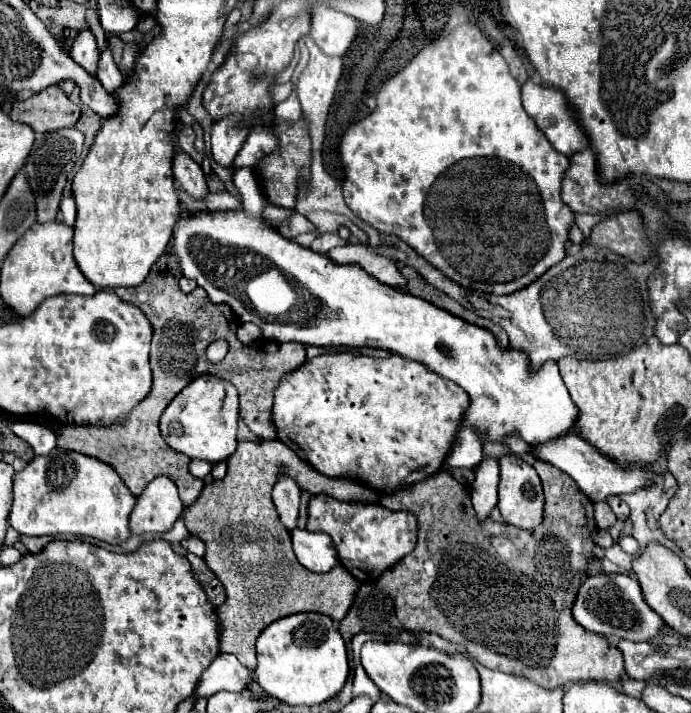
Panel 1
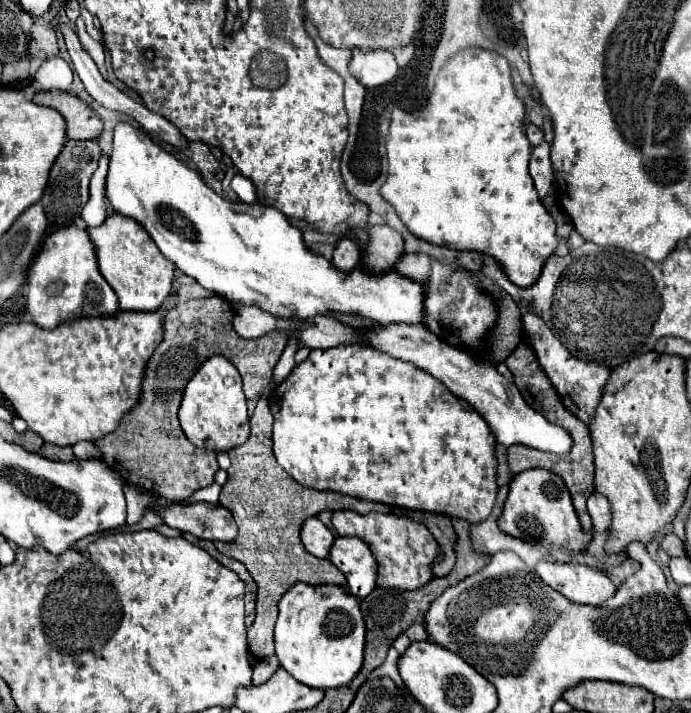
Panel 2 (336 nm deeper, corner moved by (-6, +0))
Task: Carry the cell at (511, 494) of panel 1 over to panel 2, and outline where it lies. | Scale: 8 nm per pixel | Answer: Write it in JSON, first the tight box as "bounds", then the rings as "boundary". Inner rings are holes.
{"bounds":[498,468,594,552],"boundary":[[[542,468],[524,470],[514,476],[504,512],[498,518],[498,528],[524,542],[536,542],[546,548],[566,548],[570,552],[586,550],[594,538],[594,530],[582,530],[564,480]]]}

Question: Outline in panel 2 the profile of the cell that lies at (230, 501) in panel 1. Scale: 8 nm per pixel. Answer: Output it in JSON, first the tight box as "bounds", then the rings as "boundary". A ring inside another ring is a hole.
{"bounds":[214,398,370,660],"boundary":[[[266,398],[258,400],[258,406],[250,418],[250,428],[250,438],[242,446],[236,446],[228,452],[232,466],[228,468],[228,482],[222,486],[220,494],[220,504],[234,514],[238,536],[232,542],[214,542],[214,546],[224,556],[242,562],[258,584],[256,620],[248,628],[248,646],[252,656],[264,660],[274,654],[274,622],[278,614],[278,600],[294,582],[338,586],[346,582],[346,576],[330,560],[314,558],[302,546],[300,528],[304,520],[318,516],[322,510],[354,510],[366,514],[370,512],[370,502],[344,494],[312,490],[294,482],[294,478],[290,478],[290,474],[278,466],[272,454],[272,414]]]}

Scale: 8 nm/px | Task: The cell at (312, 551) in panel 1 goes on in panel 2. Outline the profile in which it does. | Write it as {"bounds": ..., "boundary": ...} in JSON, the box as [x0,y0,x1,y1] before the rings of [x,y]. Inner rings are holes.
{"bounds":[330,536,378,598],"boundary":[[[338,536],[330,548],[330,560],[342,570],[354,596],[366,598],[376,588],[378,564],[362,538]]]}

